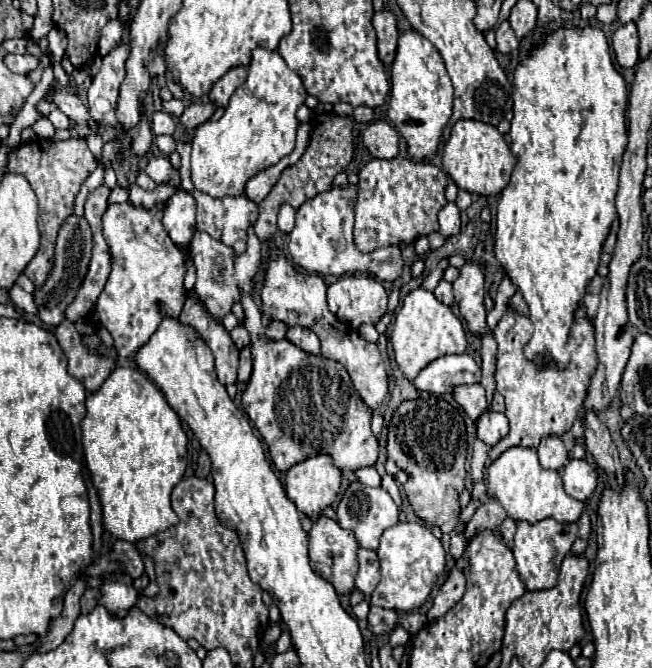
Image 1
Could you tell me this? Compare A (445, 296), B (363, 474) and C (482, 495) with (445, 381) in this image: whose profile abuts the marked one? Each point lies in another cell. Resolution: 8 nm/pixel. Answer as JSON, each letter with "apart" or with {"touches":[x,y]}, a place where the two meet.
{"A":"apart","B":"apart","C":"apart"}

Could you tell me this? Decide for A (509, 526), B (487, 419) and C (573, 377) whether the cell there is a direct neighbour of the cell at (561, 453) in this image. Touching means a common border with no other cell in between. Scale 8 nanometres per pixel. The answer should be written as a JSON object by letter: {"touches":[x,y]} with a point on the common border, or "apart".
{"A":"apart","B":"apart","C":{"touches":[546,436]}}

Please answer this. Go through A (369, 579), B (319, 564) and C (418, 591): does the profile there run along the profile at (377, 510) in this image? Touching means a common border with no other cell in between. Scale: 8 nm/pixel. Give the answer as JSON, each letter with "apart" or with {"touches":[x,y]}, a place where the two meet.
{"A":{"touches":[367,548]},"B":{"touches":[348,530]},"C":{"touches":[383,533]}}

